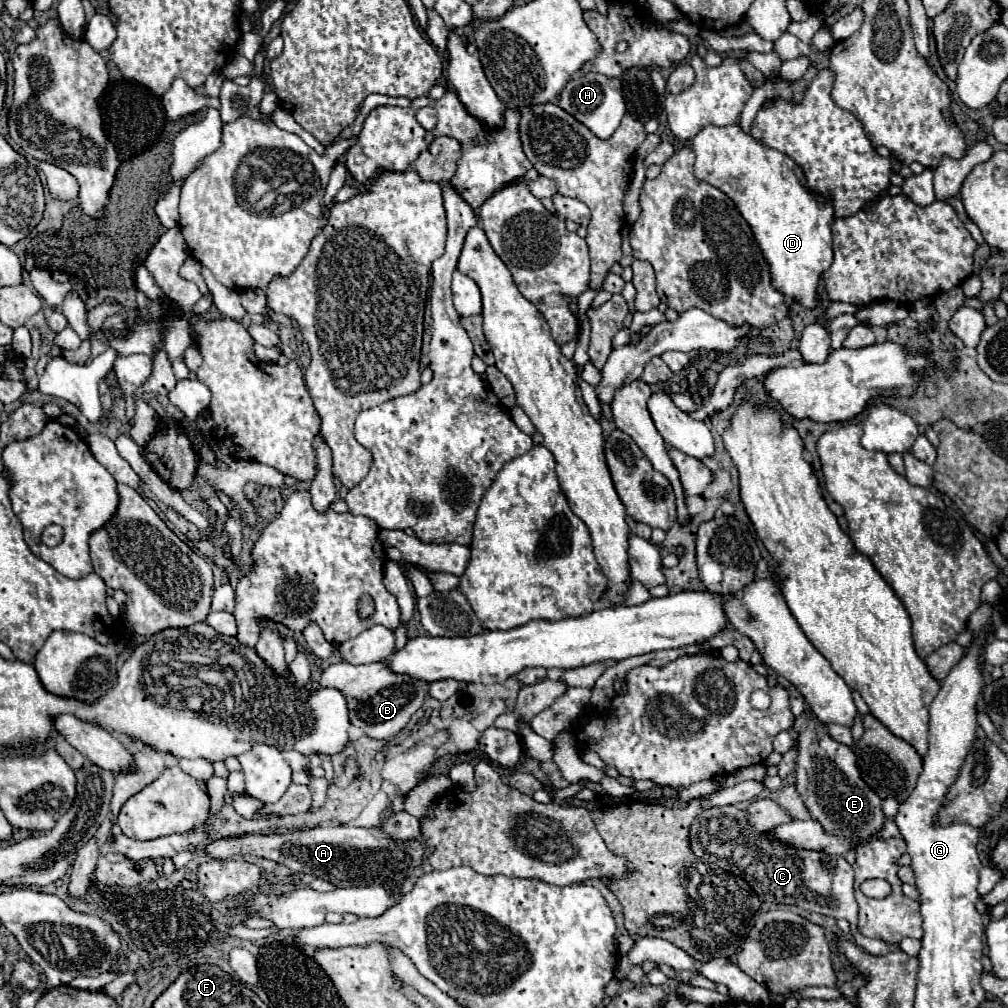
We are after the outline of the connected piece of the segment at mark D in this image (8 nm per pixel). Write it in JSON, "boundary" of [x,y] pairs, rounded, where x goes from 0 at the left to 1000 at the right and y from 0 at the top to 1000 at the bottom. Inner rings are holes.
{"boundary":[[[732,123],[696,127],[687,137],[687,149],[690,153],[688,175],[722,192],[744,222],[762,260],[766,286],[794,300],[798,306],[812,306],[812,280],[815,270],[825,262],[825,200],[804,190],[796,167],[786,157],[760,147],[736,131]]]}

